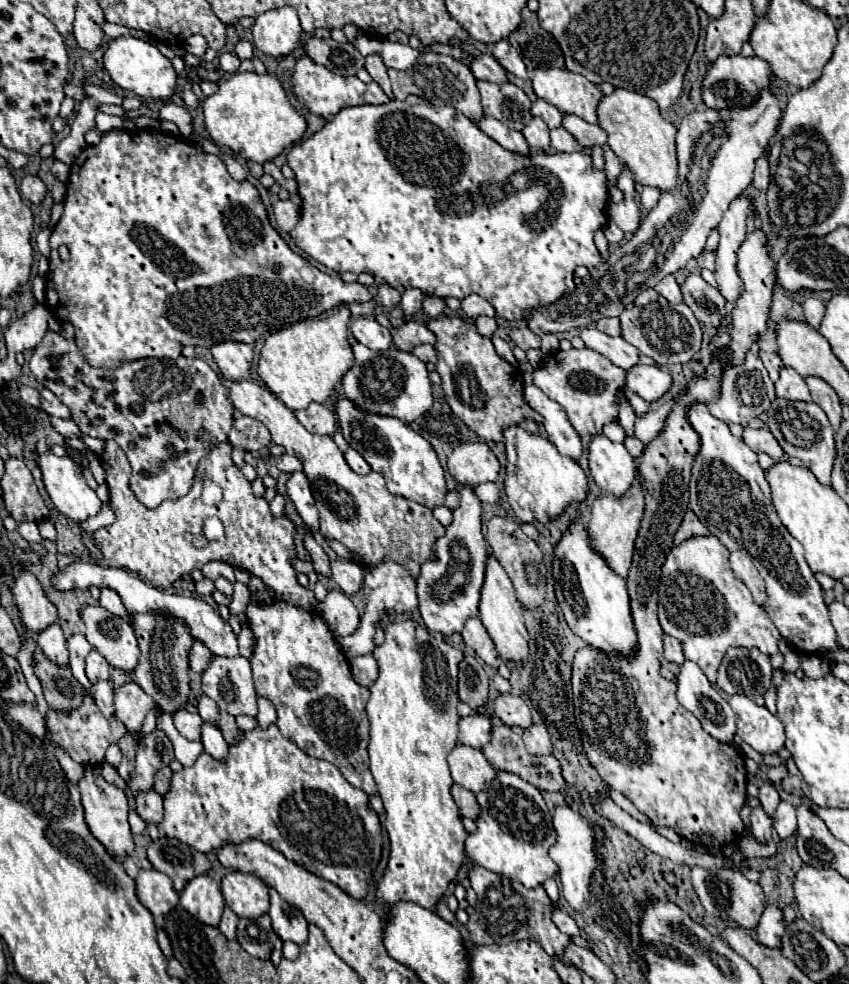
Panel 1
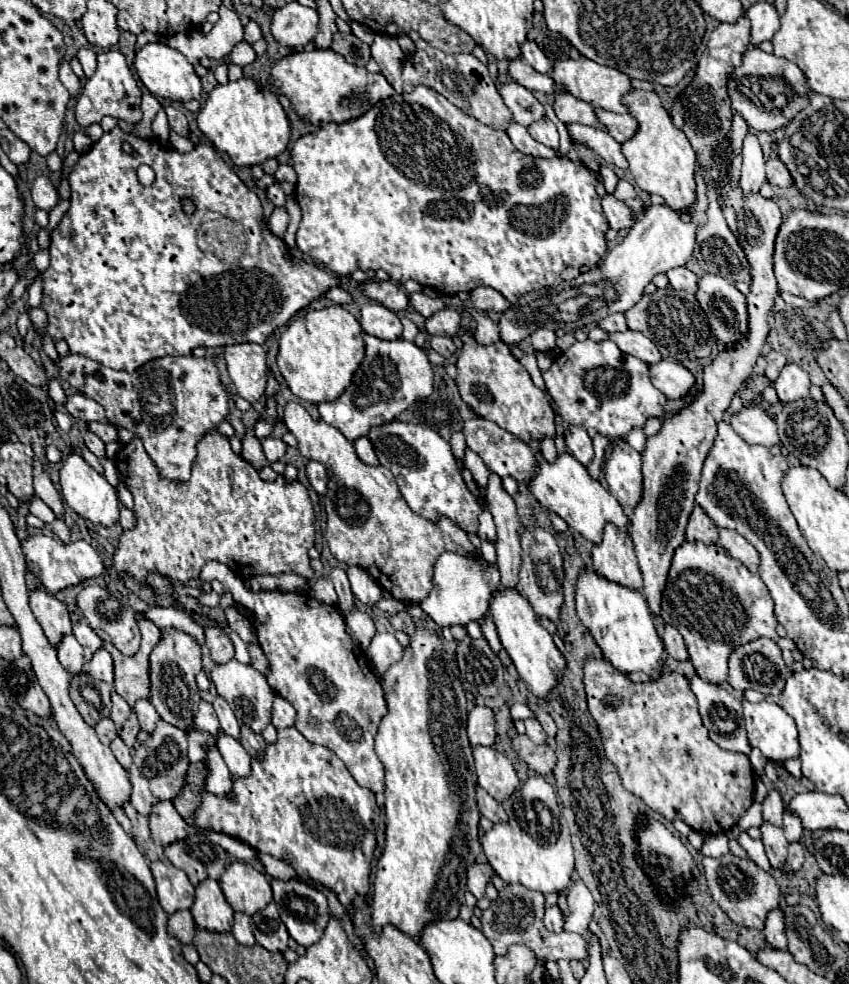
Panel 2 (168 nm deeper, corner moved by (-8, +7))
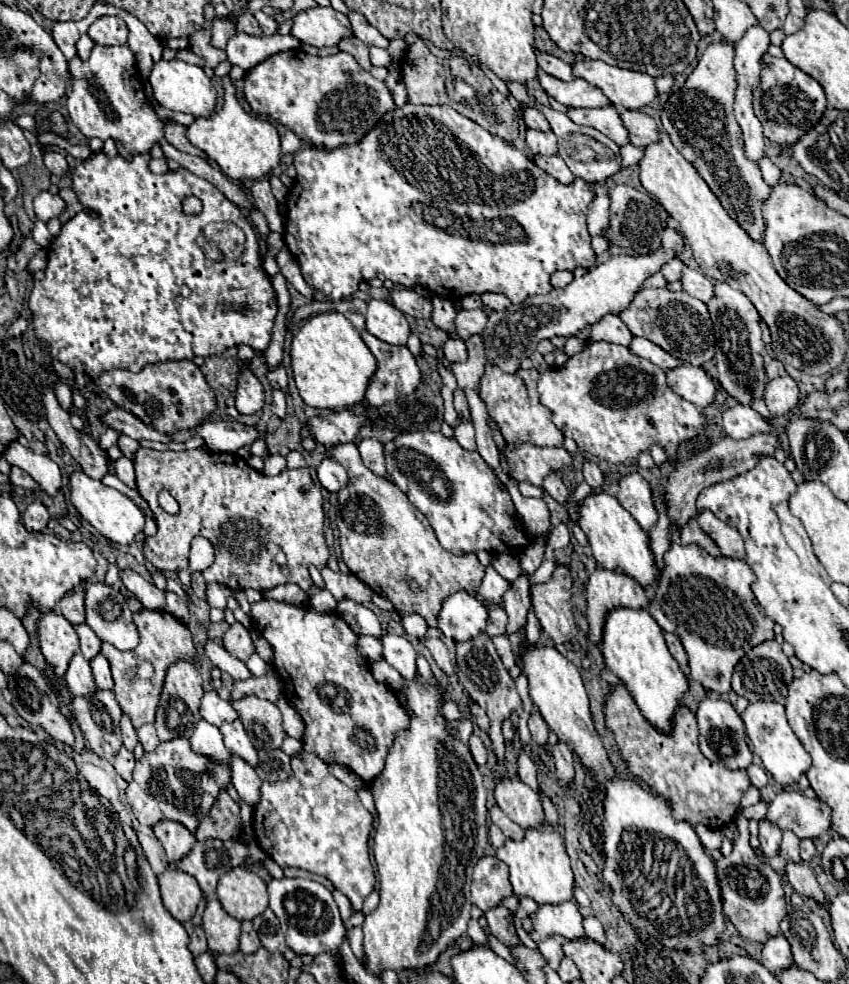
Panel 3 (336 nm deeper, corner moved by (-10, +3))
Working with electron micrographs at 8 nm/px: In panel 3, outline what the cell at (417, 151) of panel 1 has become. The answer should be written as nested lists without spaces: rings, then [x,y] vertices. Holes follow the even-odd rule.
[[[411,105],[397,107],[389,111],[373,131],[369,131],[361,143],[357,145],[345,145],[337,147],[333,151],[317,151],[313,147],[305,147],[299,155],[299,151],[293,155],[293,165],[297,169],[295,185],[291,189],[291,195],[287,197],[287,219],[285,219],[285,231],[283,239],[295,261],[299,261],[299,267],[303,271],[303,277],[307,285],[315,291],[323,291],[325,297],[339,301],[353,295],[361,281],[369,281],[373,277],[389,279],[397,285],[403,285],[407,289],[421,285],[429,291],[437,293],[439,297],[445,297],[449,301],[457,301],[469,293],[503,293],[511,299],[511,303],[521,303],[527,297],[549,293],[551,283],[549,277],[555,271],[573,271],[577,267],[593,267],[595,265],[595,253],[591,249],[591,237],[587,233],[587,207],[591,199],[595,197],[591,187],[583,179],[575,179],[571,185],[557,183],[551,175],[541,171],[533,161],[529,161],[519,149],[515,149],[511,143],[491,135],[471,119],[457,113],[453,107],[447,105]]]

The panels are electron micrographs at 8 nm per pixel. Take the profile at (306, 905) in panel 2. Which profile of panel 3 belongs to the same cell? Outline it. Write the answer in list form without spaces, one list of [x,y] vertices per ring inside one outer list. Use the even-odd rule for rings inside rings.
[[[271,879],[269,887],[269,907],[277,915],[281,923],[281,931],[285,935],[287,947],[293,949],[297,955],[321,955],[321,953],[331,953],[339,955],[339,947],[347,935],[347,929],[341,921],[339,907],[333,901],[331,891],[315,883],[311,879]]]

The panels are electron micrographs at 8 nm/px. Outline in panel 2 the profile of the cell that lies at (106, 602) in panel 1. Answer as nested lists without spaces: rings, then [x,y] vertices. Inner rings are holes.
[[[149,607],[149,609],[143,611],[143,617],[145,617],[145,619],[151,619],[159,629],[163,629],[163,627],[177,627],[177,629],[183,629],[185,633],[189,633],[193,639],[197,639],[199,645],[205,643],[203,627],[197,625],[193,619],[189,619],[183,611],[177,611],[177,609],[161,609],[161,607]]]

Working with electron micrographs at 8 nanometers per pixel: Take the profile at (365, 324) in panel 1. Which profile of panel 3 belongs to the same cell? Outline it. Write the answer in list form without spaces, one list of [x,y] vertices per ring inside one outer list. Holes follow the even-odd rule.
[[[371,299],[367,305],[367,331],[377,339],[391,343],[391,345],[407,345],[411,335],[409,323],[405,315],[395,309],[389,301]]]

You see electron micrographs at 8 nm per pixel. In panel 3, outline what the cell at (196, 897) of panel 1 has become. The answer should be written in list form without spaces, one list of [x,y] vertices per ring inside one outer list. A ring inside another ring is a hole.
[[[209,897],[203,913],[203,929],[207,935],[209,951],[213,955],[233,955],[239,949],[239,931],[241,923],[225,913],[217,897]]]

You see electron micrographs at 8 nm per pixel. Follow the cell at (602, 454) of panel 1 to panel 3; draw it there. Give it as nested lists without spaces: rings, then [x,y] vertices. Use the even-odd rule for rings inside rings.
[[[637,471],[621,477],[617,499],[645,531],[649,531],[657,523],[659,515],[653,505],[651,485]]]

